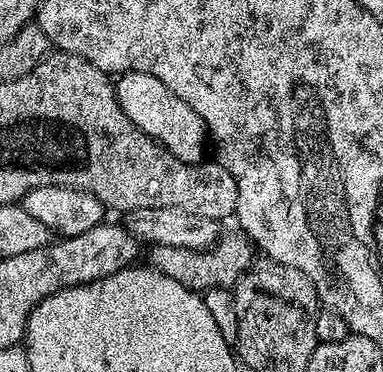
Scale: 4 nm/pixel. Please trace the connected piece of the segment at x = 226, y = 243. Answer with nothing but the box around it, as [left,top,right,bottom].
[147,231,254,293]

